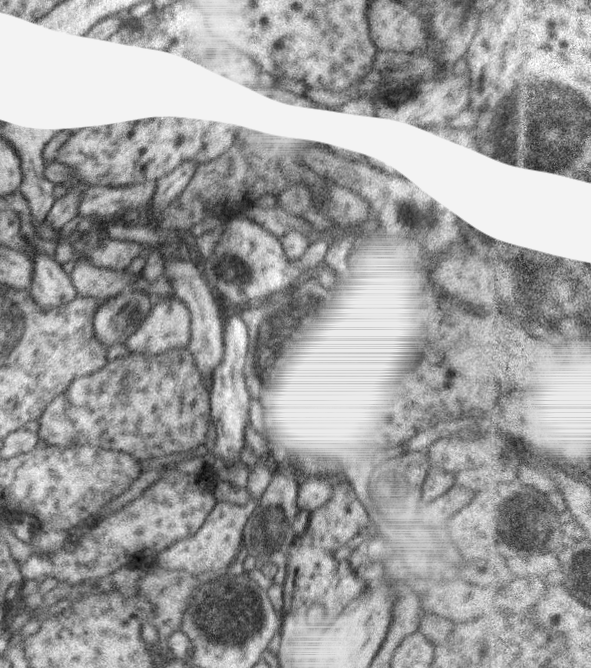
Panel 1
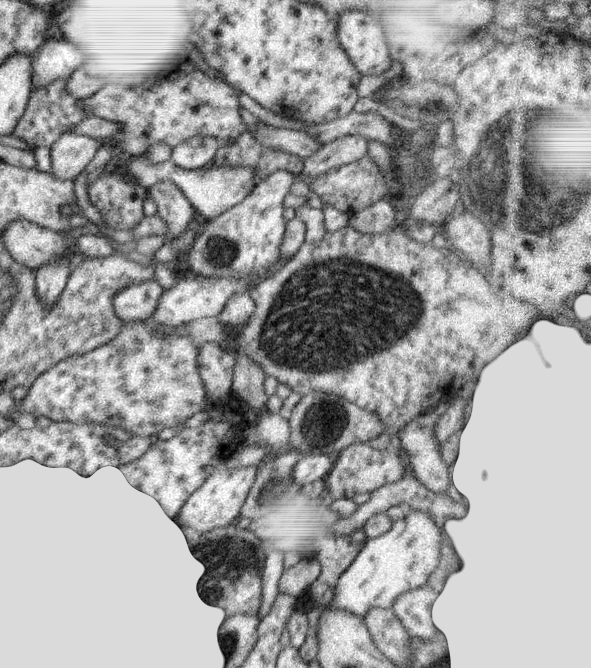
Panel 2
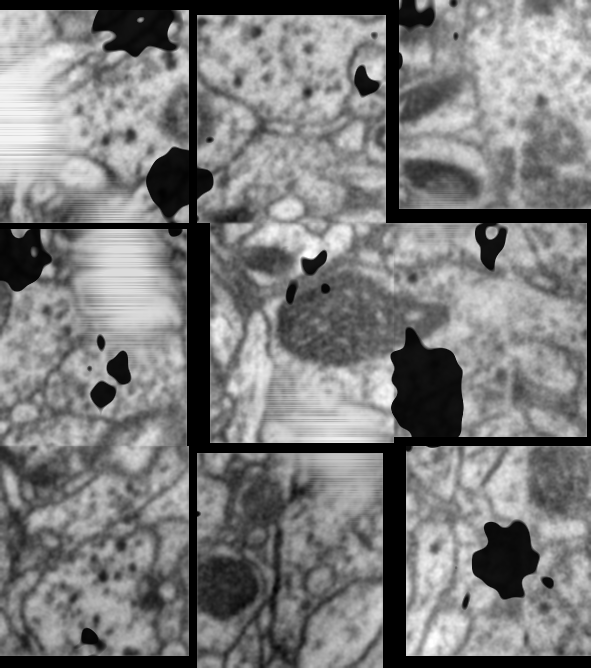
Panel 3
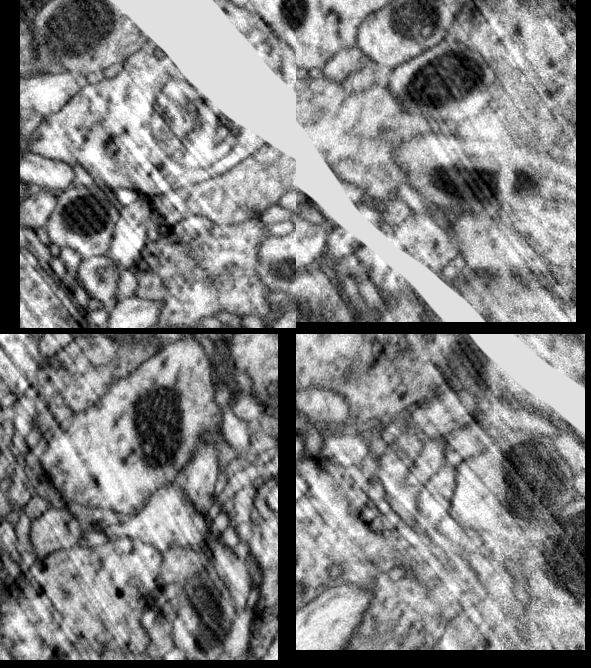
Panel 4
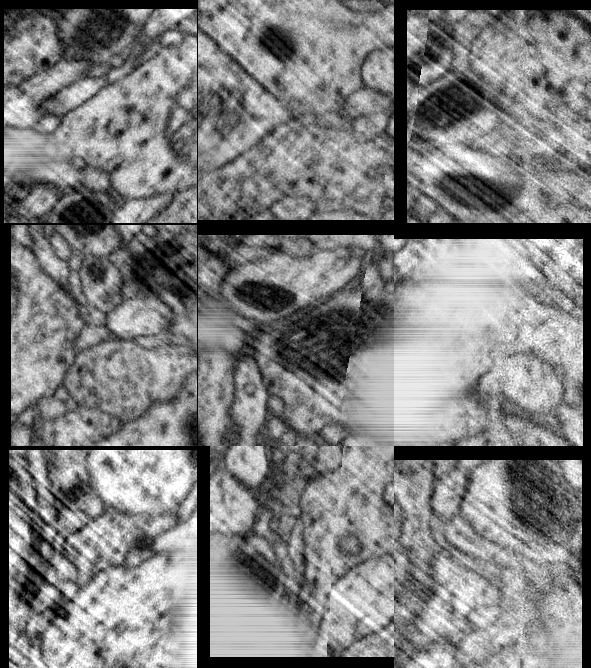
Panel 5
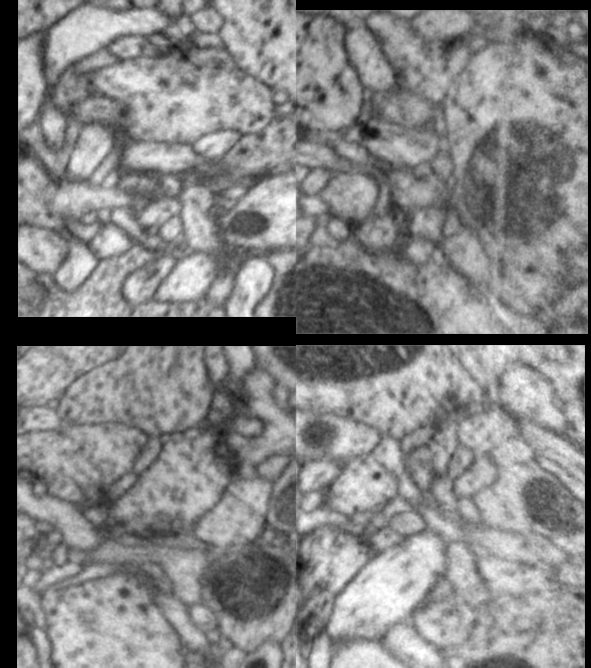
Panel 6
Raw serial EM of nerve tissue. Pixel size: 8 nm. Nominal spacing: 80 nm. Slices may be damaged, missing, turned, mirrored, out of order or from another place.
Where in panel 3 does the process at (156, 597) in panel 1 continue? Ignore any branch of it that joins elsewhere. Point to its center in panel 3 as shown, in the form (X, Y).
(174, 536)

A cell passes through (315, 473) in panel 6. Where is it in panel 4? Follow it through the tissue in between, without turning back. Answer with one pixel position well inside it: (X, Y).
(338, 450)

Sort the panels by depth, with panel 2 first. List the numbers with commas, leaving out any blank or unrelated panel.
2, 6, 1, 3, 5, 4

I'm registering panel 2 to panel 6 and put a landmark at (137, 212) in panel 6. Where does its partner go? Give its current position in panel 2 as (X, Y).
(117, 221)

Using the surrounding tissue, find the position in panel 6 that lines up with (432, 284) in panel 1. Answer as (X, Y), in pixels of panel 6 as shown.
(446, 260)

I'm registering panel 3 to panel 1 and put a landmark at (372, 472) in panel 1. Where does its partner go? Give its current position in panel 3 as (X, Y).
(394, 430)

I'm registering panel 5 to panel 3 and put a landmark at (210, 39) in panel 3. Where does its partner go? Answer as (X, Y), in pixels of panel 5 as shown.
(231, 22)

